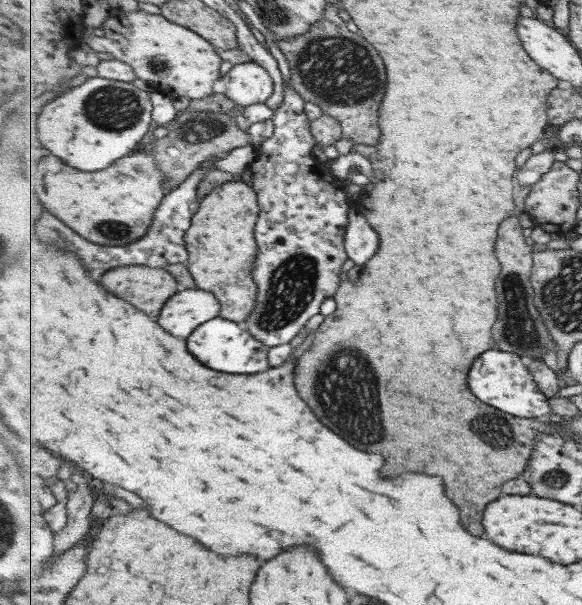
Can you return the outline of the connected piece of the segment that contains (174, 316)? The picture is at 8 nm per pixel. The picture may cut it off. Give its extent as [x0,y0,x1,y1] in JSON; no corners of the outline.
[160,289,221,338]

